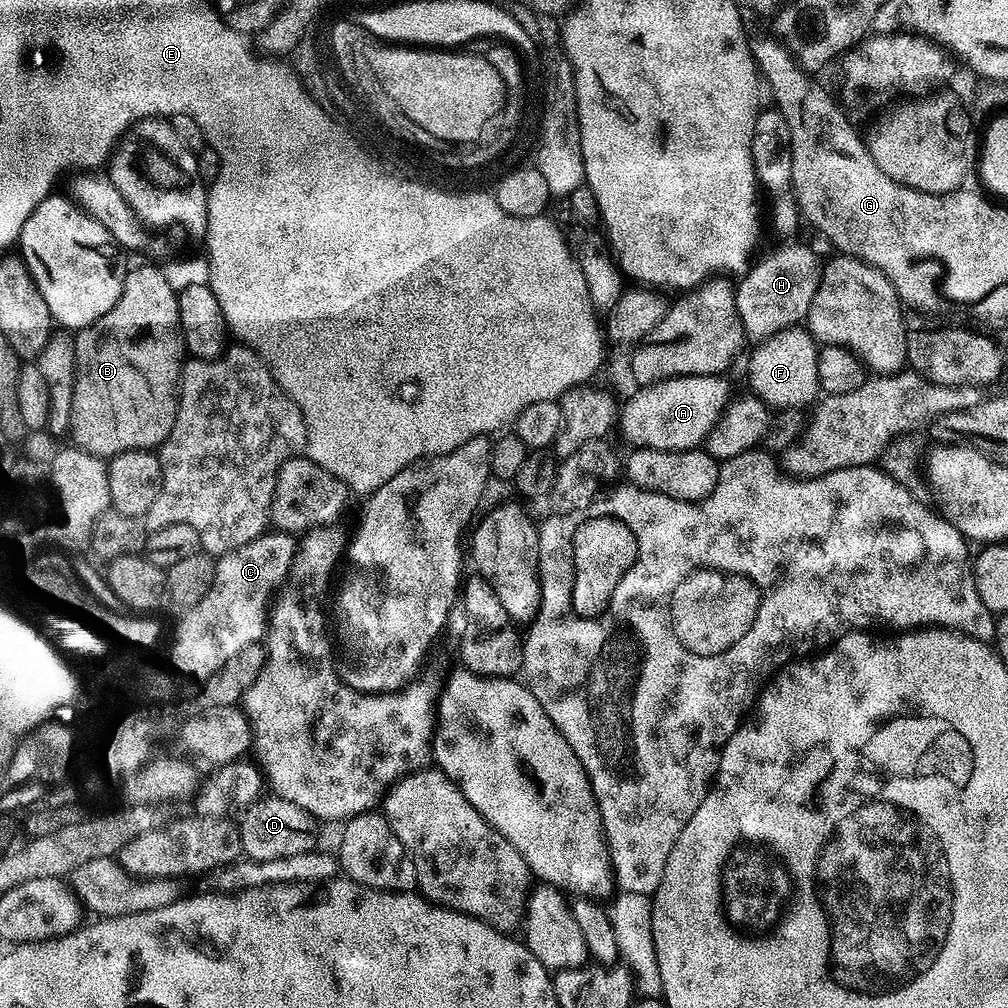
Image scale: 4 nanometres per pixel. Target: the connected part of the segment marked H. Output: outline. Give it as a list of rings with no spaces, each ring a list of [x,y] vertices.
[[[788,244],[753,263],[736,284],[736,305],[749,341],[770,338],[783,328],[795,328],[807,321],[810,302],[818,294],[824,264],[808,244]]]

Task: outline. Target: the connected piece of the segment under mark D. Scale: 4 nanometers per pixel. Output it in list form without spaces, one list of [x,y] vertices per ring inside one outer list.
[[[269,795],[269,800],[257,798],[243,809],[244,817],[239,817],[242,853],[248,860],[277,860],[290,858],[290,854],[306,854],[317,851],[316,827],[318,821],[302,806],[281,800],[279,796]]]

